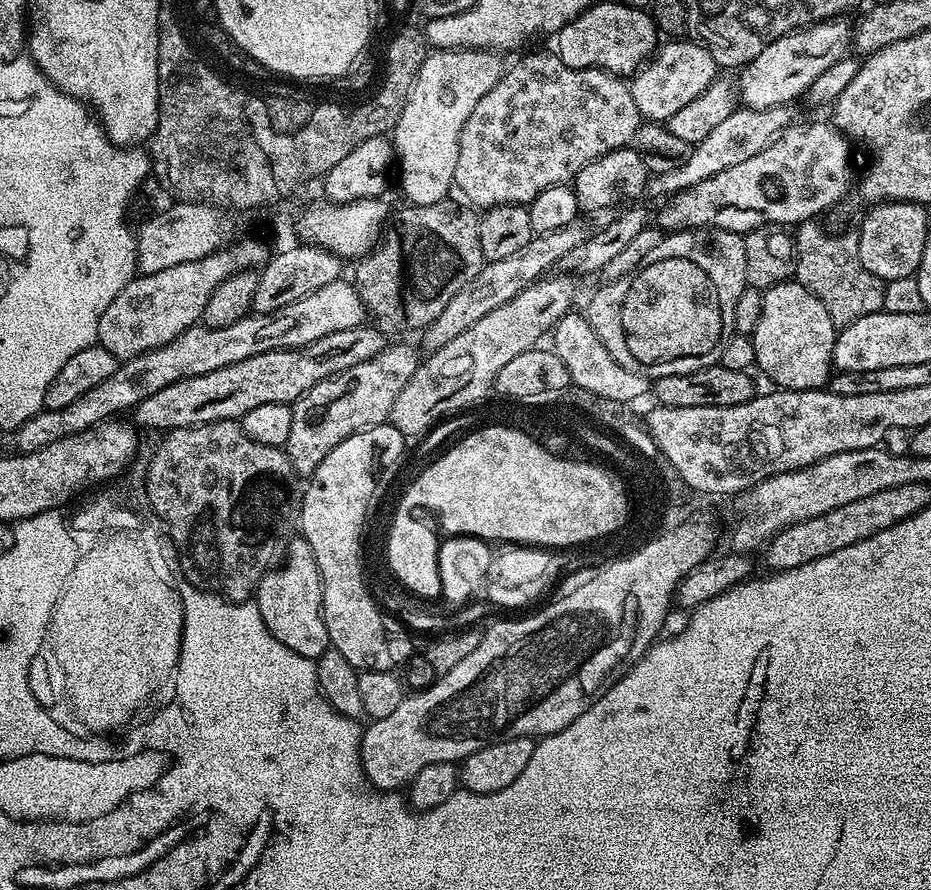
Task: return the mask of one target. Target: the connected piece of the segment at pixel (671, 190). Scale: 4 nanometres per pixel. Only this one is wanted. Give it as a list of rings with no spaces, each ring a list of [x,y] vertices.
[[[788,106],[770,109],[737,107],[736,111],[730,114],[730,118],[717,125],[712,133],[707,134],[702,142],[689,151],[689,156],[682,166],[651,175],[645,188],[647,195],[660,196],[659,198],[675,195],[716,173],[721,173],[723,169],[738,166],[738,162],[746,162],[746,158],[754,158],[754,154],[766,150],[766,146],[774,143],[786,129],[793,127],[794,119],[792,120],[790,109],[792,108]]]

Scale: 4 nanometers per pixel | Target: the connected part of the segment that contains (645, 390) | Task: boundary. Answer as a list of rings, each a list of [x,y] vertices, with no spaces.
[[[576,310],[568,311],[557,322],[550,333],[550,348],[562,360],[562,365],[569,371],[571,383],[581,393],[589,392],[595,396],[601,396],[607,400],[613,400],[615,404],[627,406],[631,400],[639,396],[648,396],[650,392],[649,377],[642,374],[634,374],[634,370],[626,370],[614,357],[602,346],[602,342],[588,322],[587,315],[576,313]]]

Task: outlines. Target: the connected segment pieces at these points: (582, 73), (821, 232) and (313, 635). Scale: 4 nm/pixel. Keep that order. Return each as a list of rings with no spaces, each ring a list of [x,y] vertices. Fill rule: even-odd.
[[[550,50],[532,52],[529,56],[522,57],[513,68],[511,65],[494,86],[494,90],[486,93],[482,102],[478,102],[478,106],[474,106],[474,114],[470,114],[470,118],[466,118],[466,126],[462,126],[462,134],[458,138],[458,166],[454,166],[455,191],[457,193],[460,191],[465,196],[463,199],[469,205],[480,210],[490,209],[496,204],[523,204],[527,206],[532,203],[535,196],[542,194],[542,190],[546,190],[550,186],[571,185],[577,174],[587,164],[602,158],[607,152],[629,147],[641,123],[642,117],[638,106],[634,106],[634,98],[630,98],[628,85],[621,77],[611,72],[604,72],[601,68],[571,68],[563,64]]]
[[[805,222],[794,232],[794,279],[810,290],[826,306],[826,314],[837,329],[848,327],[850,322],[866,314],[883,309],[885,281],[879,280],[858,258],[859,231],[827,232],[820,222]]]
[[[303,538],[287,541],[283,560],[281,568],[273,567],[260,579],[254,593],[254,603],[262,614],[262,622],[266,622],[266,630],[270,630],[270,634],[274,634],[286,650],[294,650],[294,654],[315,662],[330,648],[324,621],[324,583],[318,562],[314,562],[314,554]]]

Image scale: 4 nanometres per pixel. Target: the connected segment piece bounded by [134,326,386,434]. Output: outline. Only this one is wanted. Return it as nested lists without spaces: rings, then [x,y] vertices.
[[[368,327],[337,330],[301,348],[254,354],[254,358],[234,362],[234,366],[222,366],[222,370],[210,370],[210,374],[198,374],[194,378],[170,382],[170,386],[158,390],[158,394],[150,394],[150,398],[137,405],[134,409],[135,423],[141,429],[157,428],[160,434],[167,434],[176,428],[193,428],[219,420],[239,421],[250,410],[267,406],[269,402],[293,405],[318,382],[336,376],[350,366],[356,366],[358,362],[374,358],[385,348],[385,333],[379,327]]]

